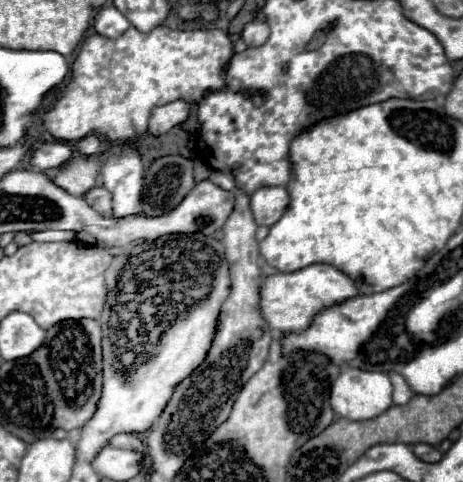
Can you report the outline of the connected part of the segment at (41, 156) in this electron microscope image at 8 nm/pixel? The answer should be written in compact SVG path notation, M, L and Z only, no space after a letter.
M53 142L53 144L43 144L31 158L33 166L39 166L39 170L49 170L49 168L61 168L67 160L71 160L71 146L63 142Z

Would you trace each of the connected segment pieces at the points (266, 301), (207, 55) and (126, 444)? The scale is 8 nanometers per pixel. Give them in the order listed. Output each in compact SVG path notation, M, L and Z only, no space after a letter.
M311 264L309 268L301 268L297 272L277 272L265 278L261 286L261 314L265 316L271 330L305 332L319 312L357 296L359 288L351 276L347 276L339 268L333 268L331 264Z
M157 26L151 34L143 34L143 32L139 32L137 28L129 28L129 30L127 30L121 38L117 38L117 40L109 40L109 38L99 36L99 34L93 34L93 36L89 36L89 38L83 42L81 52L79 52L79 56L77 56L77 60L73 62L73 68L71 68L71 70L73 70L73 78L71 78L71 82L61 90L55 108L43 114L43 124L45 124L47 132L51 132L57 140L67 140L67 142L79 142L81 138L85 138L85 136L89 136L89 134L105 136L105 140L109 142L109 150L107 150L107 154L105 154L105 164L103 164L101 176L103 176L103 186L113 194L113 216L139 214L139 212L141 212L141 190L143 190L143 172L145 172L145 168L143 168L143 160L141 160L139 152L135 150L135 146L131 146L131 142L135 142L139 136L143 136L143 134L147 132L147 124L149 124L149 118L151 118L153 108L171 104L171 102L175 102L175 100L183 100L183 102L187 102L187 104L197 104L207 92L223 88L223 86L225 86L225 82L223 82L223 70L225 70L227 62L231 60L231 56L233 56L233 42L231 42L229 36L227 36L225 32L221 32L221 30L171 30L171 28L167 28L167 26Z
M129 434L115 436L115 438L111 440L111 446L117 446L117 448L133 448L133 450L145 450L145 444L139 440L139 436L129 436Z

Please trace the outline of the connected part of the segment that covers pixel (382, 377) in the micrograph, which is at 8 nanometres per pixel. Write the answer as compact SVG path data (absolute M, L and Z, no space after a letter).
M343 368L331 388L331 408L339 418L351 422L363 422L377 418L393 404L393 384L385 372L369 372L361 368Z

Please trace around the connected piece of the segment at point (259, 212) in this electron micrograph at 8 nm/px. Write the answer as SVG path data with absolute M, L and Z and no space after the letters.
M281 186L259 188L257 192L251 194L251 212L255 216L255 222L263 226L275 224L283 216L287 204L289 204L289 194Z

